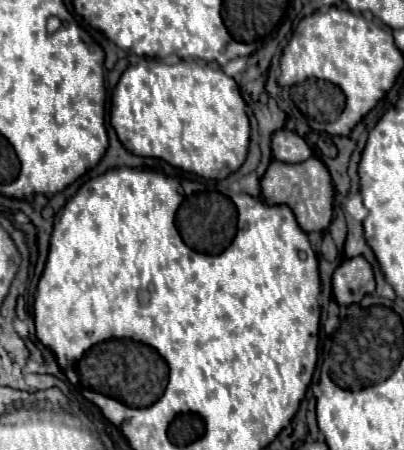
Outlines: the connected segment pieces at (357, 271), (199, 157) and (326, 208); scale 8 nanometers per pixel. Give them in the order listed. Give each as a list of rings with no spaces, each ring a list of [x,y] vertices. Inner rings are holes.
[[[361,256],[345,260],[333,274],[333,298],[339,306],[359,304],[363,296],[375,292],[375,278],[369,262]]]
[[[143,60],[137,66],[129,66],[123,74],[121,80],[113,92],[113,100],[111,100],[111,126],[115,128],[121,144],[125,146],[125,150],[129,150],[131,154],[137,156],[145,156],[145,158],[157,158],[163,160],[167,164],[171,164],[173,168],[197,174],[201,178],[209,178],[209,180],[223,180],[229,174],[233,174],[235,170],[239,170],[239,166],[245,162],[247,156],[247,146],[249,146],[249,118],[243,110],[243,98],[239,94],[239,88],[235,84],[233,78],[229,78],[221,68],[213,68],[209,64],[201,64],[195,60],[181,60],[177,64],[165,64],[165,62],[153,62],[153,60]]]
[[[311,156],[301,164],[281,164],[273,160],[265,176],[261,178],[261,194],[265,196],[267,204],[287,204],[293,210],[297,224],[305,234],[325,230],[331,222],[331,212],[333,212],[331,176],[325,164],[321,164],[321,160],[317,160],[315,156]],[[325,182],[327,182],[327,188],[325,188]]]

